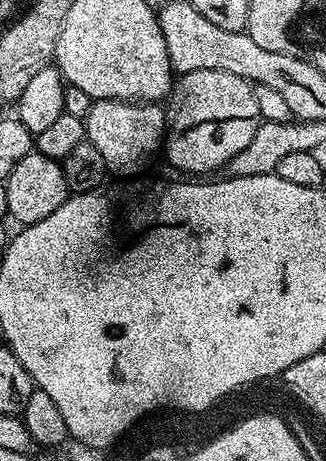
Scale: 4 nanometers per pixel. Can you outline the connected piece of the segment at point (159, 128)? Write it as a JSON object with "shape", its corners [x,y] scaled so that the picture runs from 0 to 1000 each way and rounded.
{"shape":[[[298,217],[276,230],[276,247],[255,260],[264,302],[298,321],[325,351],[334,375],[405,386],[466,347],[479,328],[494,328],[509,304],[509,243],[479,221],[408,221],[399,217]]]}

